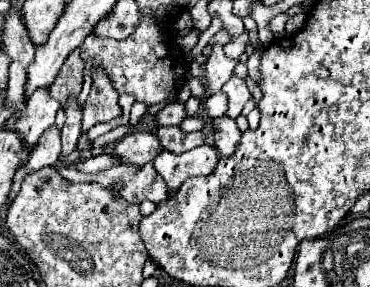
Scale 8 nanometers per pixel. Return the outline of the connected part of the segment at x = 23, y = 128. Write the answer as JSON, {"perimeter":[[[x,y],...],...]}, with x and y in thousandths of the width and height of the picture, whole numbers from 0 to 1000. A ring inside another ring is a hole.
{"perimeter":[[[130,303],[97,310],[76,345],[70,394],[49,415],[43,463],[70,491],[70,505],[92,505],[108,470],[146,436],[157,380],[162,352],[135,331]]]}

